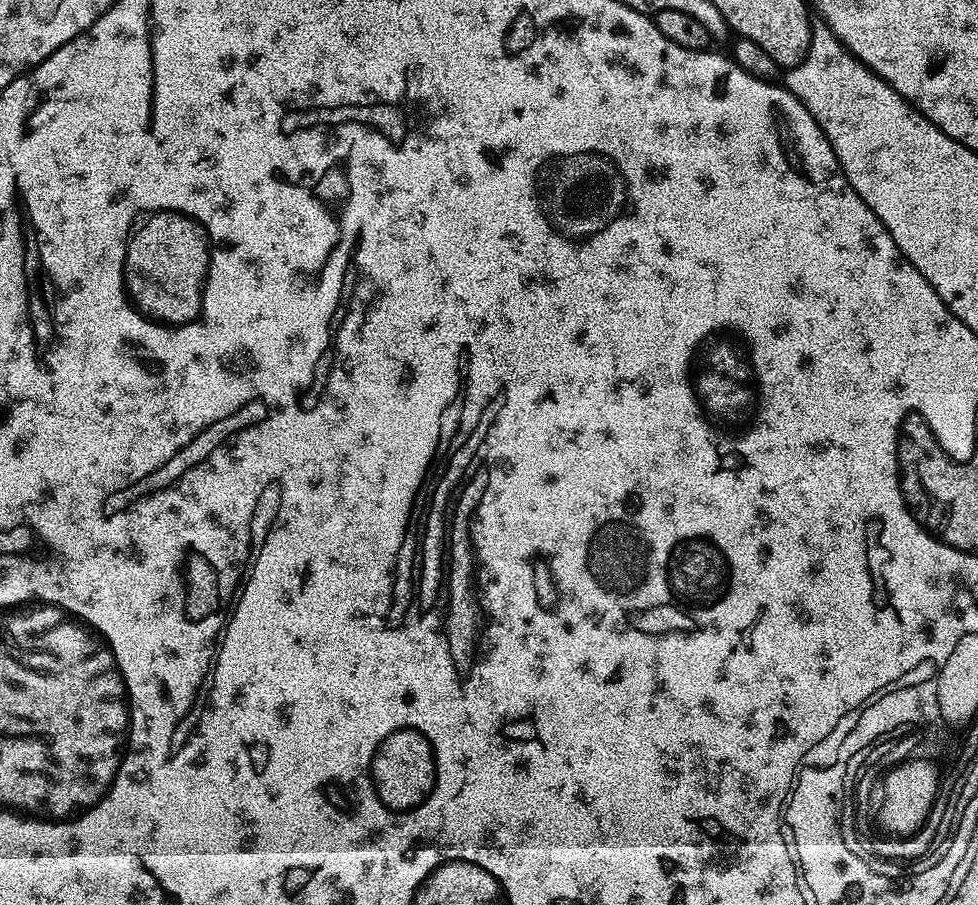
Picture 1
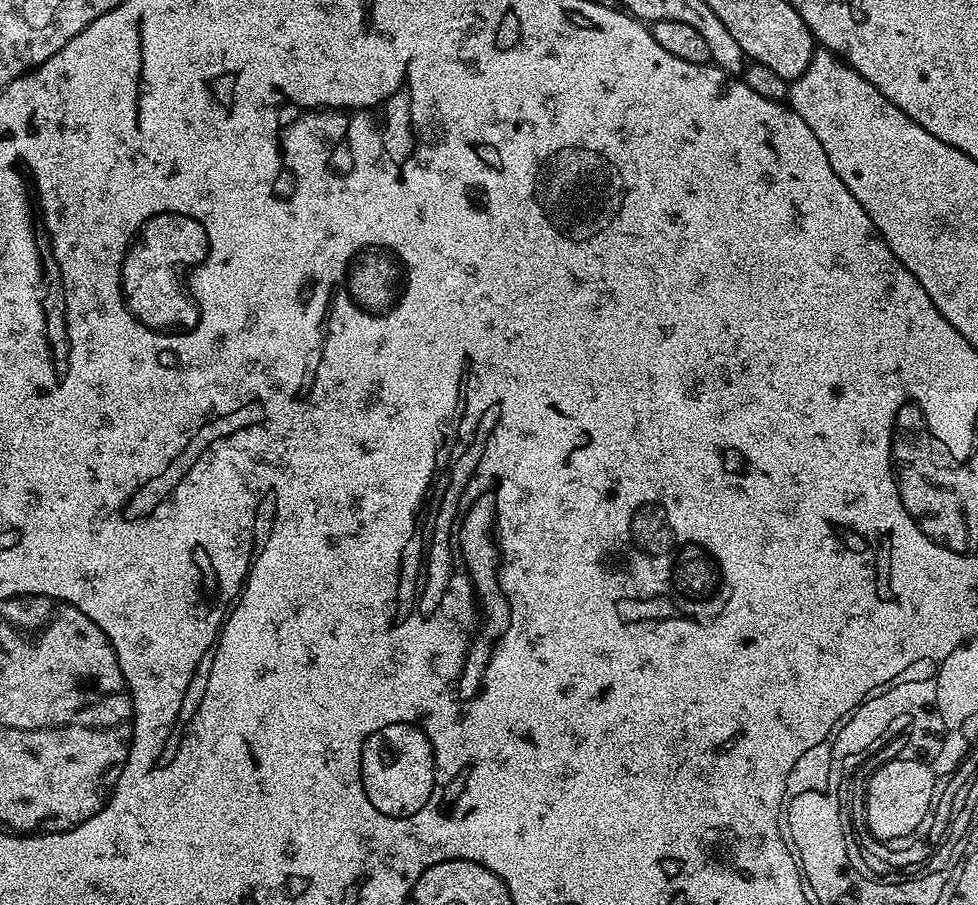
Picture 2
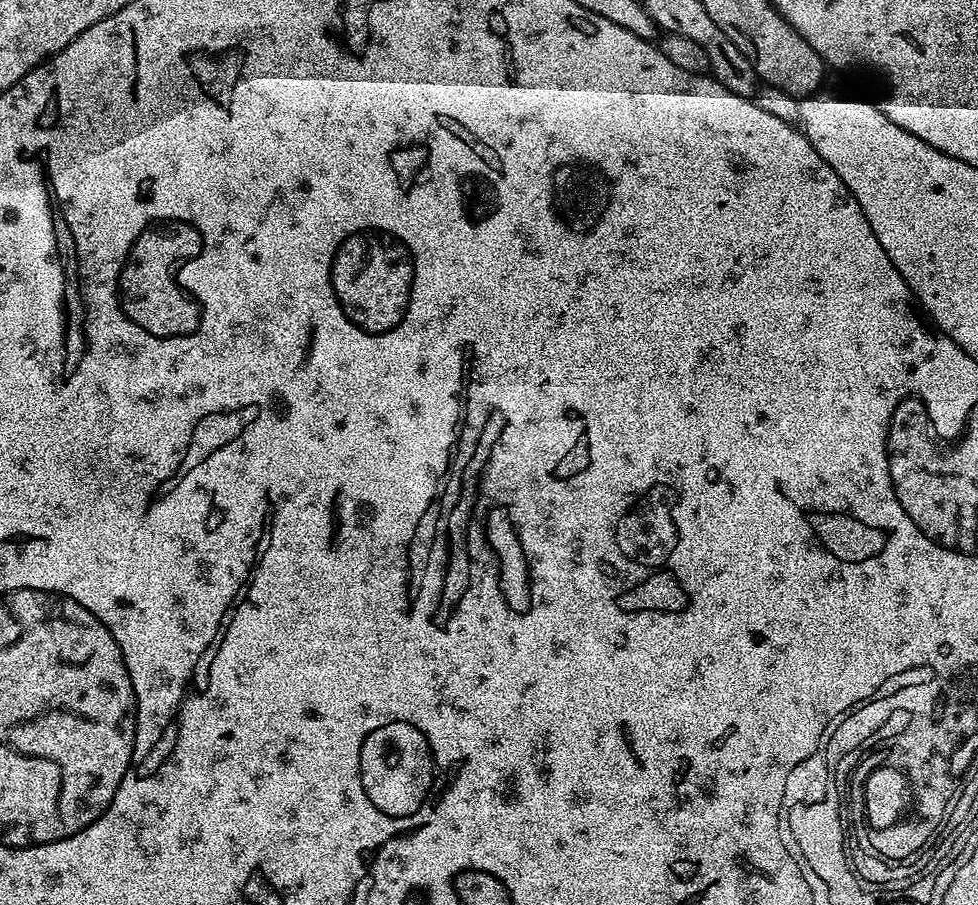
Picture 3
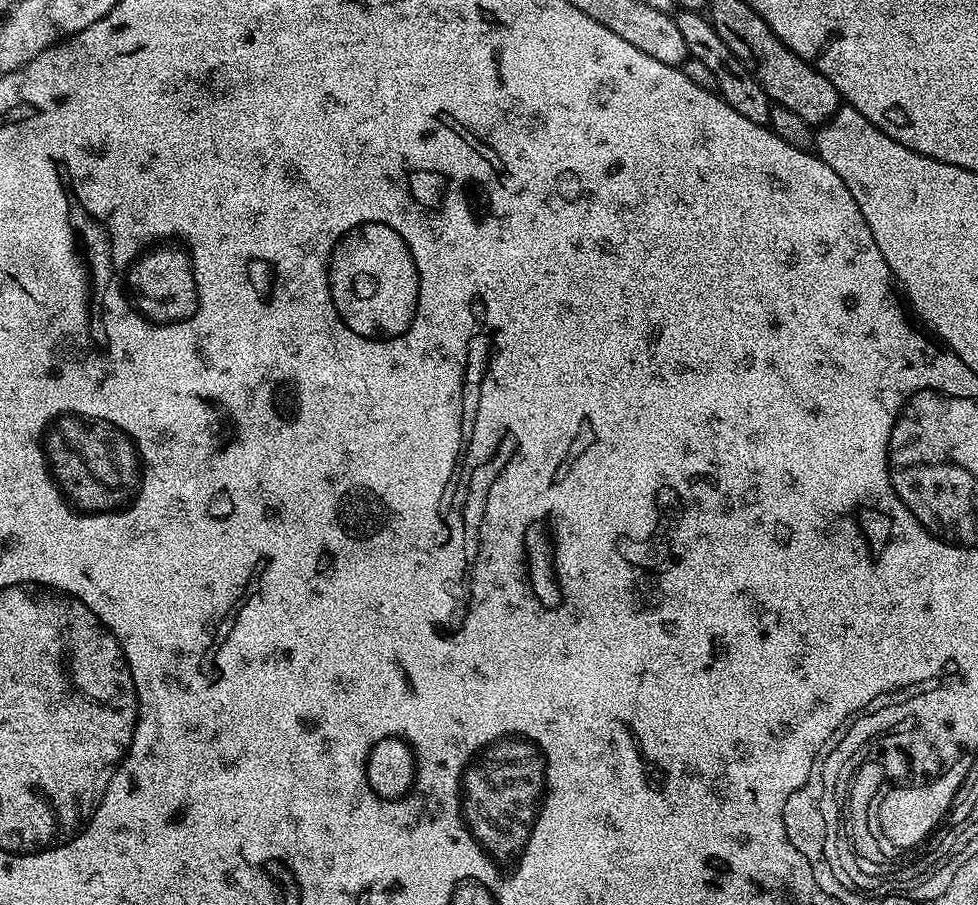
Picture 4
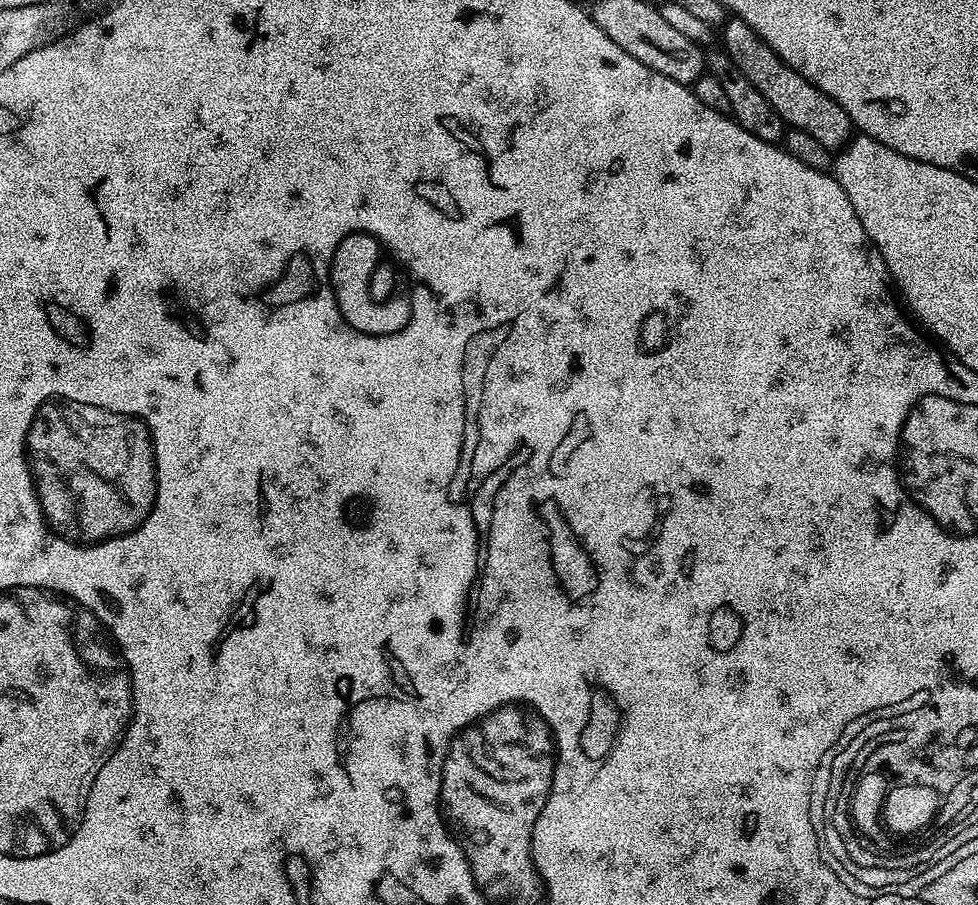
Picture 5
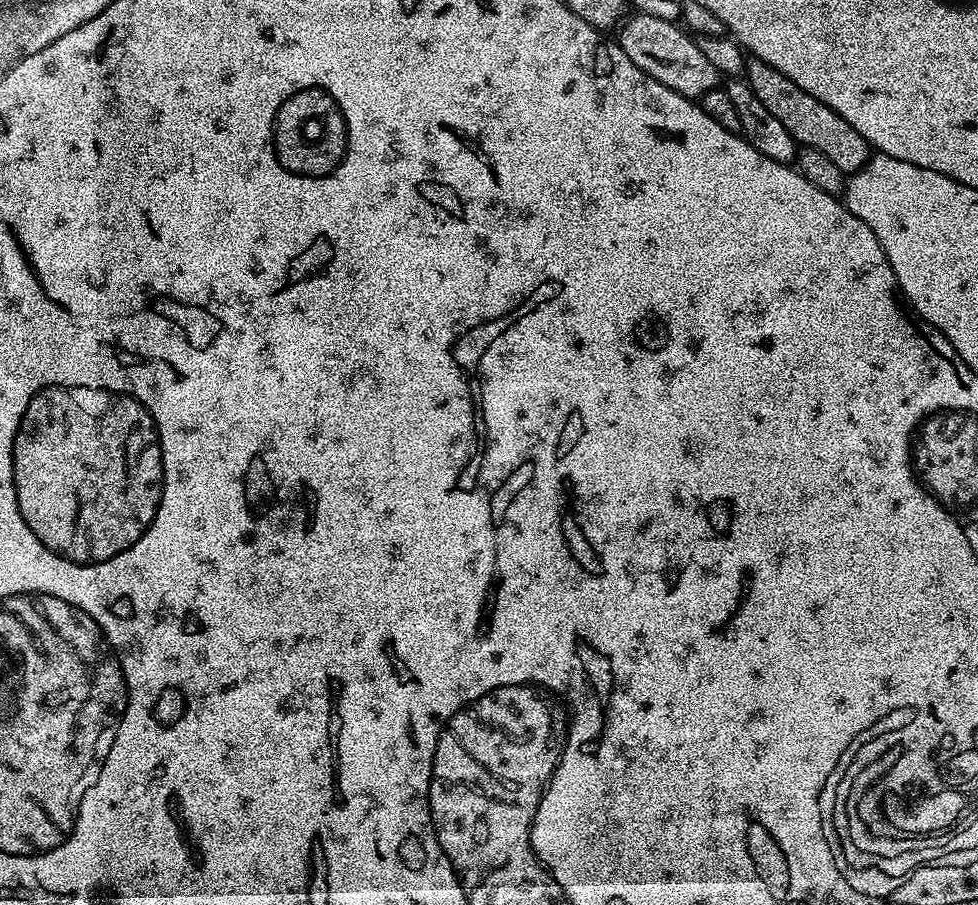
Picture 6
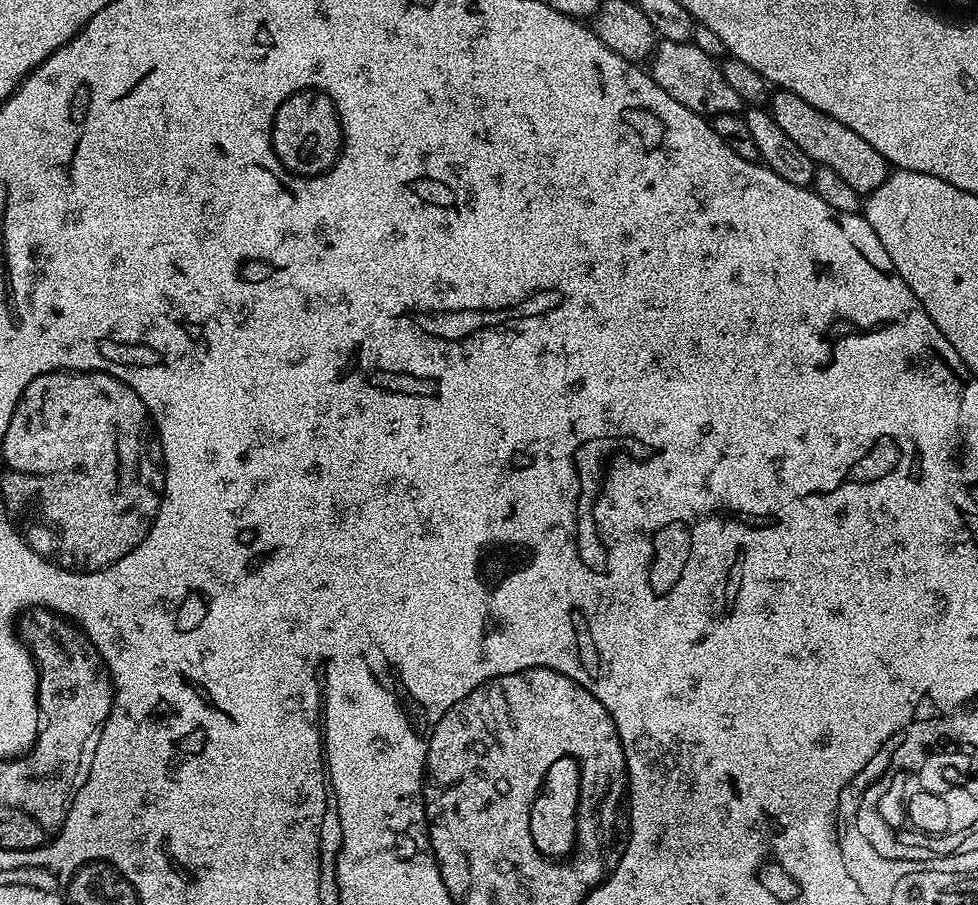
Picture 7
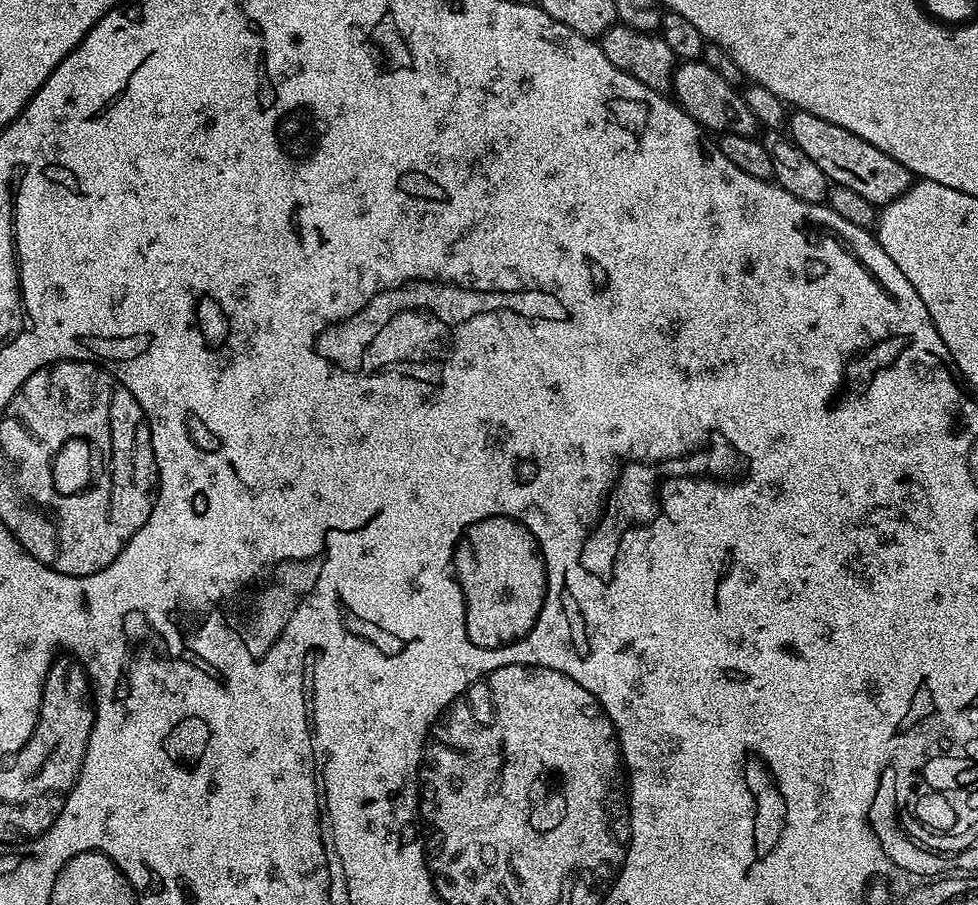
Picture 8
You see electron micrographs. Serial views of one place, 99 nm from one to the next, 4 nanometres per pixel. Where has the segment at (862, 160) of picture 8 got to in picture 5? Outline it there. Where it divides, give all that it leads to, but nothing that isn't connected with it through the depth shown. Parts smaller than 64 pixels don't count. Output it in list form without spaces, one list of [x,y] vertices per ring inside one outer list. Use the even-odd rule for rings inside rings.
[[[725,19],[722,31],[723,51],[727,52],[734,66],[738,66],[738,70],[742,70],[746,78],[750,78],[754,90],[763,94],[766,102],[770,102],[770,106],[778,110],[789,129],[797,128],[810,134],[810,138],[822,142],[822,146],[829,150],[839,150],[848,143],[854,132],[852,120],[846,114],[846,110],[842,110],[842,106],[838,106],[838,102],[830,98],[830,94],[818,90],[818,86],[802,78],[802,74],[798,74],[789,64],[782,62],[782,58],[778,58],[778,54],[774,54],[774,50],[770,50],[770,46],[766,46],[766,42],[762,42],[762,38],[758,38],[758,34],[750,30],[750,26],[746,26],[744,20]]]

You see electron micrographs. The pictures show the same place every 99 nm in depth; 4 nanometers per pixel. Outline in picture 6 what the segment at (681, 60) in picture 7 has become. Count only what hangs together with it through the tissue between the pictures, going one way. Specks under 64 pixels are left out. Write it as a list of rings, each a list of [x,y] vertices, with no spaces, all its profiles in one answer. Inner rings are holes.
[[[632,14],[619,25],[619,32],[618,43],[626,54],[626,58],[630,58],[630,62],[634,62],[634,66],[638,66],[638,70],[642,70],[647,76],[662,82],[662,86],[689,98],[703,98],[707,92],[721,87],[722,75],[702,54],[695,39],[679,23],[654,18],[650,14]]]

